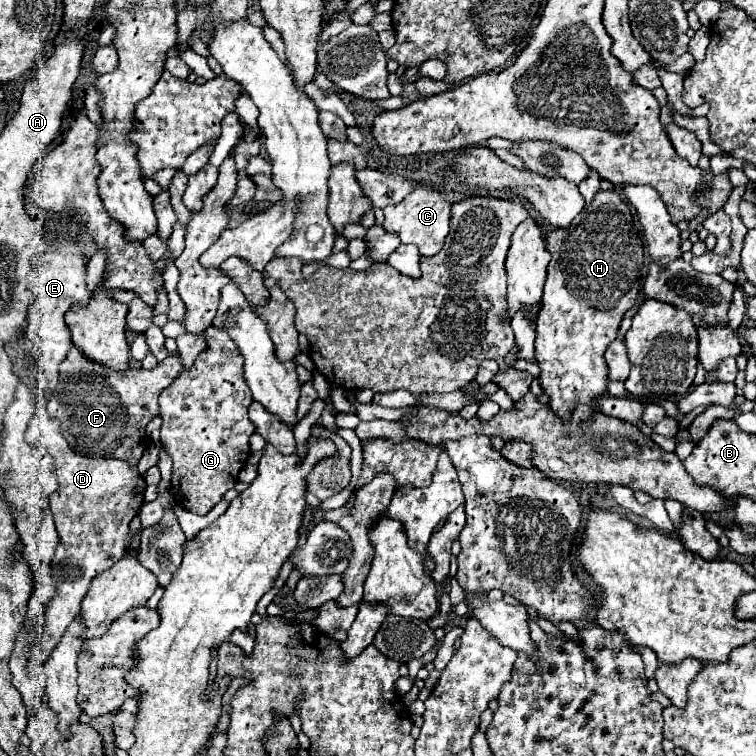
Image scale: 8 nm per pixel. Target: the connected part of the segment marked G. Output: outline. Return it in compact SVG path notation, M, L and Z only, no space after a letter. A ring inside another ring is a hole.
M209 327L205 331L207 349L195 359L195 363L181 373L179 381L175 379L159 397L160 414L163 419L161 441L165 443L167 455L173 459L173 475L171 475L171 493L177 499L177 505L197 513L207 515L213 505L217 505L225 491L233 489L237 483L237 475L249 459L249 437L255 433L254 425L249 420L247 407L253 397L245 379L243 379L244 359L239 355L237 345L225 335L225 331L217 327Z

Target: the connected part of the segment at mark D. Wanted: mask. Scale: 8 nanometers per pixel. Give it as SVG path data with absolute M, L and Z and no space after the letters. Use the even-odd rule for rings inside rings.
M37 405L31 421L25 439L31 445L45 447L51 453L59 481L59 489L49 497L49 505L63 545L57 547L51 561L51 577L57 591L49 601L47 623L41 635L41 639L51 643L53 649L81 609L81 599L85 597L85 591L89 591L89 583L125 555L131 533L129 523L139 513L147 483L137 475L135 467L129 467L129 463L121 459L95 459L77 455L63 439L57 419L49 415L45 405ZM31 421L37 423L31 427Z

